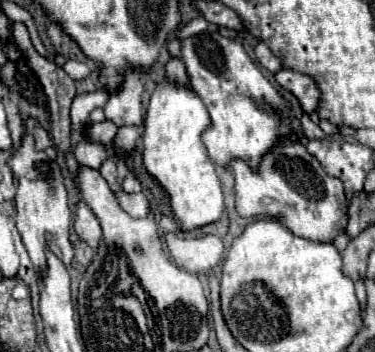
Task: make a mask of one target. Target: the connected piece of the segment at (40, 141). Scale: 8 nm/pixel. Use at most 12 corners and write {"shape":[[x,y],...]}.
{"shape":[[29,119],[27,131],[35,139],[35,147],[45,151],[53,145],[49,133]]}

